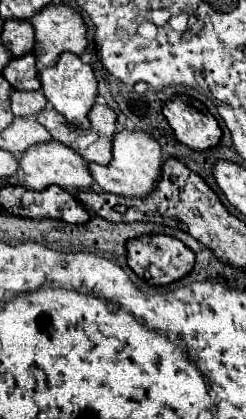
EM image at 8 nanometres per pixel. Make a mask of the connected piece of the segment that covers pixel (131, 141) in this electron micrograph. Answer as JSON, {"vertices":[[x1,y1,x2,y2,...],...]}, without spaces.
{"vertices":[[121,130,113,138,113,158,107,166,87,164,93,180,101,190,113,192,119,196,147,196,153,192,155,182,161,174,161,148,159,142,141,130]]}

